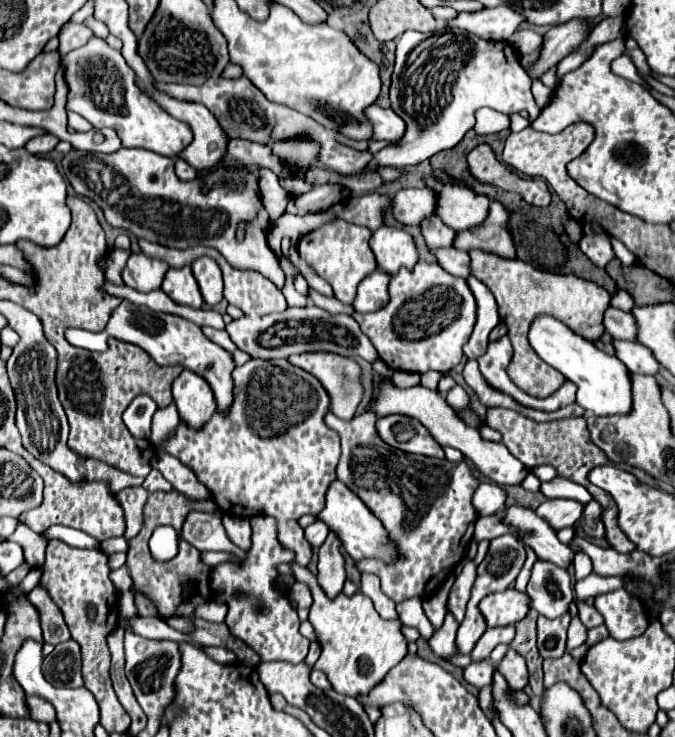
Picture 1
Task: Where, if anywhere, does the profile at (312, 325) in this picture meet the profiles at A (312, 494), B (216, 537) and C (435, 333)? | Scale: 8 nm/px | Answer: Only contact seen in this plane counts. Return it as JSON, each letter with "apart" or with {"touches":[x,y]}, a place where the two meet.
{"A":{"touches":[268,359]},"B":"apart","C":{"touches":[366,336]}}

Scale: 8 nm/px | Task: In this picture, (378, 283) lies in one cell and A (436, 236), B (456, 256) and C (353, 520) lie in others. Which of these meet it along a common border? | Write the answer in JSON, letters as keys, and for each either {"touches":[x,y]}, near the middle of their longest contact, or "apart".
{"A":"apart","B":"apart","C":"apart"}

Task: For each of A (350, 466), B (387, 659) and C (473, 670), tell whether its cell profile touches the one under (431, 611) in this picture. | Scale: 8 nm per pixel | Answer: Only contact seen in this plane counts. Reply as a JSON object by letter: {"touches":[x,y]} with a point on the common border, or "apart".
{"A":{"touches":[439,586]},"B":"apart","C":"apart"}

